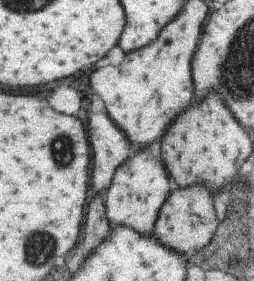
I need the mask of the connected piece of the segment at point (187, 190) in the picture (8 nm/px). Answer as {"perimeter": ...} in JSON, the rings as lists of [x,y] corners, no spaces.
{"perimeter":[[[194,185],[194,187],[177,187],[172,191],[172,199],[168,199],[162,207],[161,217],[158,217],[157,226],[154,229],[158,238],[170,247],[178,249],[178,253],[186,255],[188,251],[200,251],[204,249],[218,229],[218,215],[214,209],[214,193],[206,185]]]}

